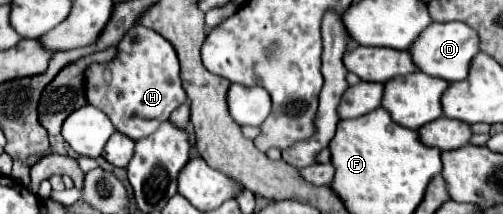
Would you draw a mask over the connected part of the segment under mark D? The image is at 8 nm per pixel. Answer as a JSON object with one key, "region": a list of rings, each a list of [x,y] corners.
{"region":[[[431,23],[427,27],[427,31],[423,31],[419,35],[419,39],[415,39],[409,53],[419,71],[423,71],[431,77],[445,79],[449,83],[463,81],[463,79],[467,79],[469,61],[479,53],[479,37],[465,23]]]}

